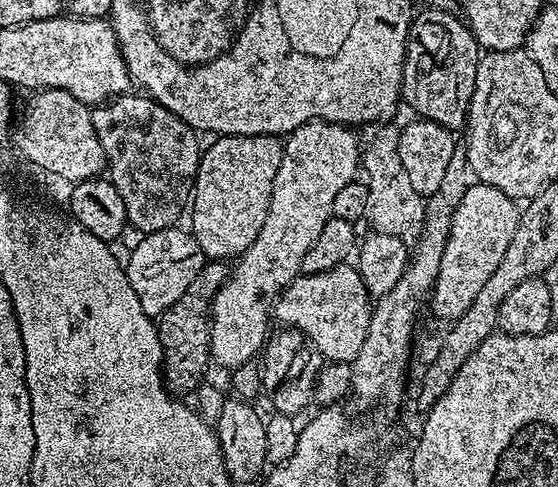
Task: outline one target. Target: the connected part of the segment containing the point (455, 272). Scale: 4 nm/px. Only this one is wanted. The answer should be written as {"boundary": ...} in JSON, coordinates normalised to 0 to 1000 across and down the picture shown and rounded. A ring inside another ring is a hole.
{"boundary":[[[848,374],[837,384],[833,407],[826,407],[808,450],[797,522],[790,522],[790,554],[769,616],[769,632],[772,624],[790,655],[812,661],[848,628],[848,612],[855,612],[862,587],[876,579],[876,563],[891,554],[891,538],[898,538],[898,530],[905,530],[905,513],[912,513],[932,433],[932,421],[891,390],[891,382]]]}

